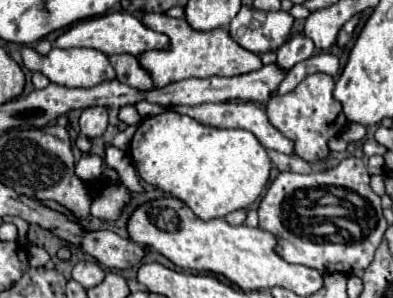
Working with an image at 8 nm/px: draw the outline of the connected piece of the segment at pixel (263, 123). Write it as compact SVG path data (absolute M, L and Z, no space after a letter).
M137 102L135 104L137 112L141 114L141 118L147 116L157 116L163 112L177 112L177 114L187 114L189 118L205 124L205 126L213 126L213 128L245 128L249 132L253 132L257 136L257 140L269 148L269 150L277 150L283 154L291 154L293 152L293 142L287 140L277 128L271 126L271 122L267 120L265 110L259 104L253 102L219 102L219 104L201 104L201 106L159 106L159 104L151 104L151 102Z

